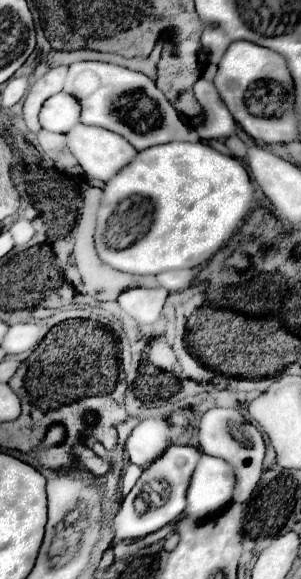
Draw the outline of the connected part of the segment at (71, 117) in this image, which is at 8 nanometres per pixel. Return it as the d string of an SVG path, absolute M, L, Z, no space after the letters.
M54 94L40 110L40 126L48 132L68 132L80 122L80 104L70 94Z

